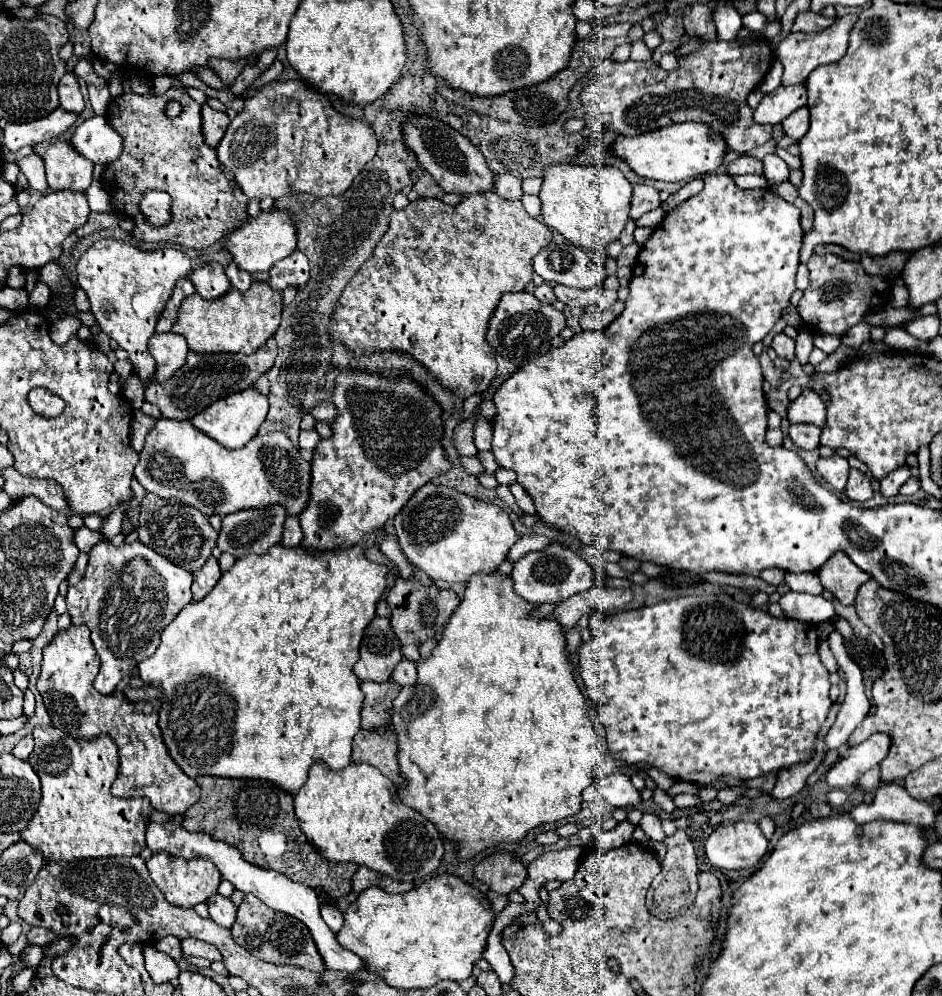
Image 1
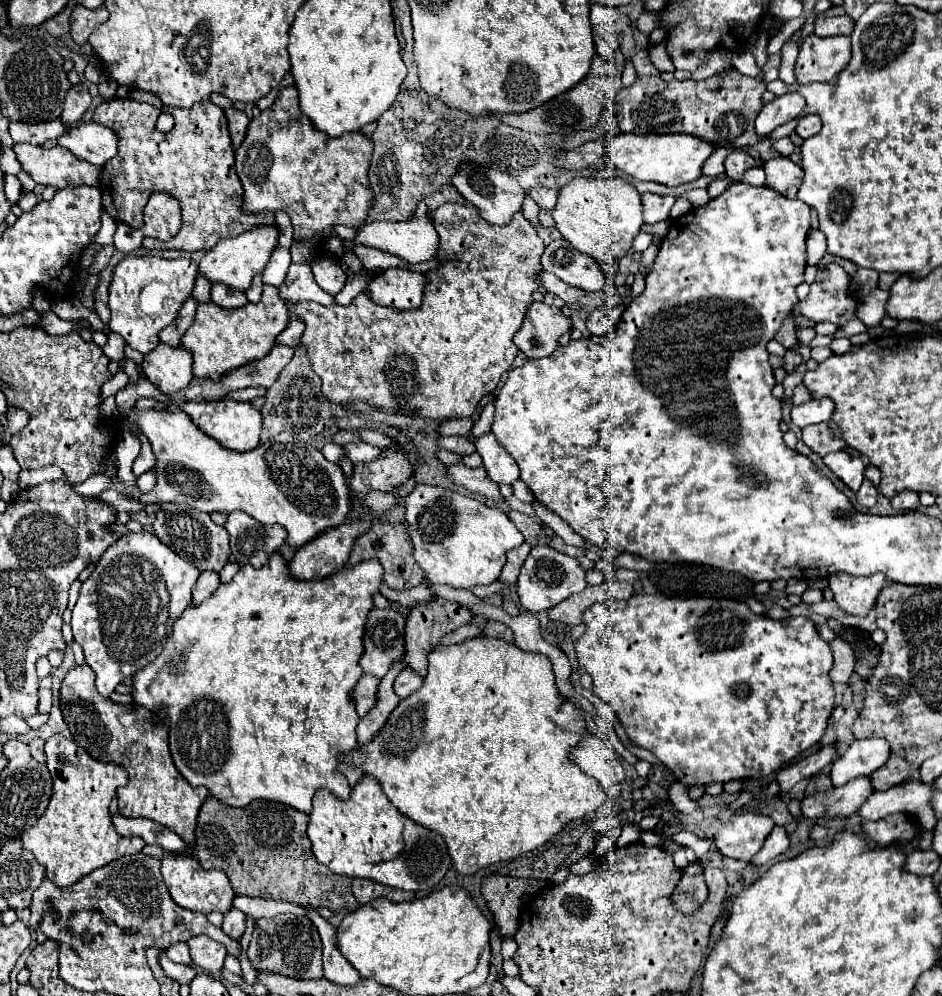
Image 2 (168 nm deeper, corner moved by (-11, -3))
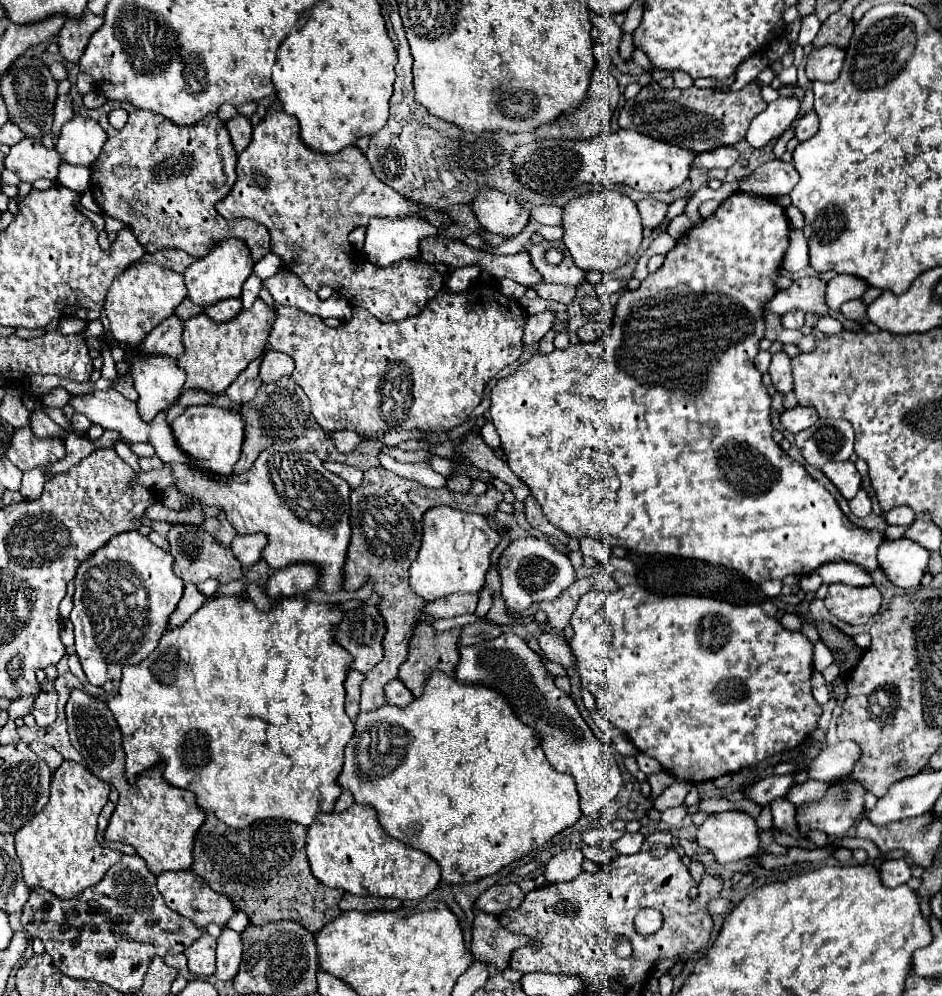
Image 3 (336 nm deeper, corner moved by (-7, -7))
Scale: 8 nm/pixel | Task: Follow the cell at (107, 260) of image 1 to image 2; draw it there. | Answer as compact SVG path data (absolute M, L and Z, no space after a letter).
M126 255L112 273L112 283L108 289L108 307L112 319L108 323L110 331L124 337L124 341L140 351L142 355L152 353L160 343L158 333L162 327L170 325L182 303L192 295L194 281L198 277L198 263L192 259L160 259L146 255Z

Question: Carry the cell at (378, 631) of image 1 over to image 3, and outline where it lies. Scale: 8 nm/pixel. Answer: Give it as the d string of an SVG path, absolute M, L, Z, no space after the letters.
M366 605L362 609L358 607L358 609L344 611L342 621L334 627L334 641L352 655L352 665L350 665L352 669L356 669L360 673L368 673L382 659L384 633L386 633L386 625L384 625L378 609L374 605Z

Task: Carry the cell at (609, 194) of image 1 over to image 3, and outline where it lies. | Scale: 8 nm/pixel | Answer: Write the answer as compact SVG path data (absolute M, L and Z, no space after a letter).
M600 191L586 193L578 199L572 199L564 207L564 245L570 251L574 263L584 271L600 271L612 273L618 267L626 265L642 243L642 223L636 203L618 193L618 191Z

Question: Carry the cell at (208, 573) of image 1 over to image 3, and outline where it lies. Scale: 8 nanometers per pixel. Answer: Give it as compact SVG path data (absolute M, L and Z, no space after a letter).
M188 583L188 585L184 587L184 595L182 595L178 607L174 609L174 613L172 613L170 619L168 619L168 627L166 627L166 631L172 631L172 629L180 627L182 623L186 623L188 617L194 615L196 609L204 603L204 599L206 599L206 597L196 589L196 585Z

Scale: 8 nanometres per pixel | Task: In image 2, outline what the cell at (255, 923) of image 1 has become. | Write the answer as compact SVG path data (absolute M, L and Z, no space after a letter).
M292 913L272 917L272 919L258 919L256 929L252 933L252 941L248 945L246 955L254 969L266 969L274 973L282 973L296 979L320 979L322 973L322 943L318 937L316 927L306 917L296 917Z

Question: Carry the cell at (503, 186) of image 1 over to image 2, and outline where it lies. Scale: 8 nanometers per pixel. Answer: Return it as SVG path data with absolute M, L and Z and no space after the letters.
M526 193L526 197L524 197L524 205L522 205L522 209L524 209L524 215L532 221L532 223L538 223L538 205L536 205L536 201Z

